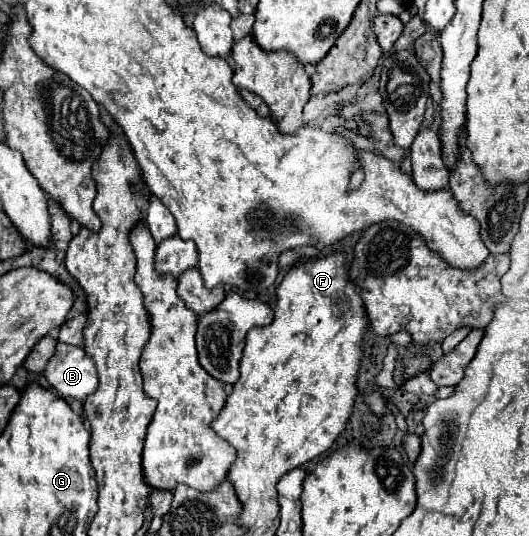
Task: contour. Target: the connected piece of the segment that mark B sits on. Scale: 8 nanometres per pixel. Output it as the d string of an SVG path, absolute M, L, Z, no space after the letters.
M57 343L57 353L45 367L49 385L61 397L73 397L85 401L89 393L97 389L97 367L83 347Z

